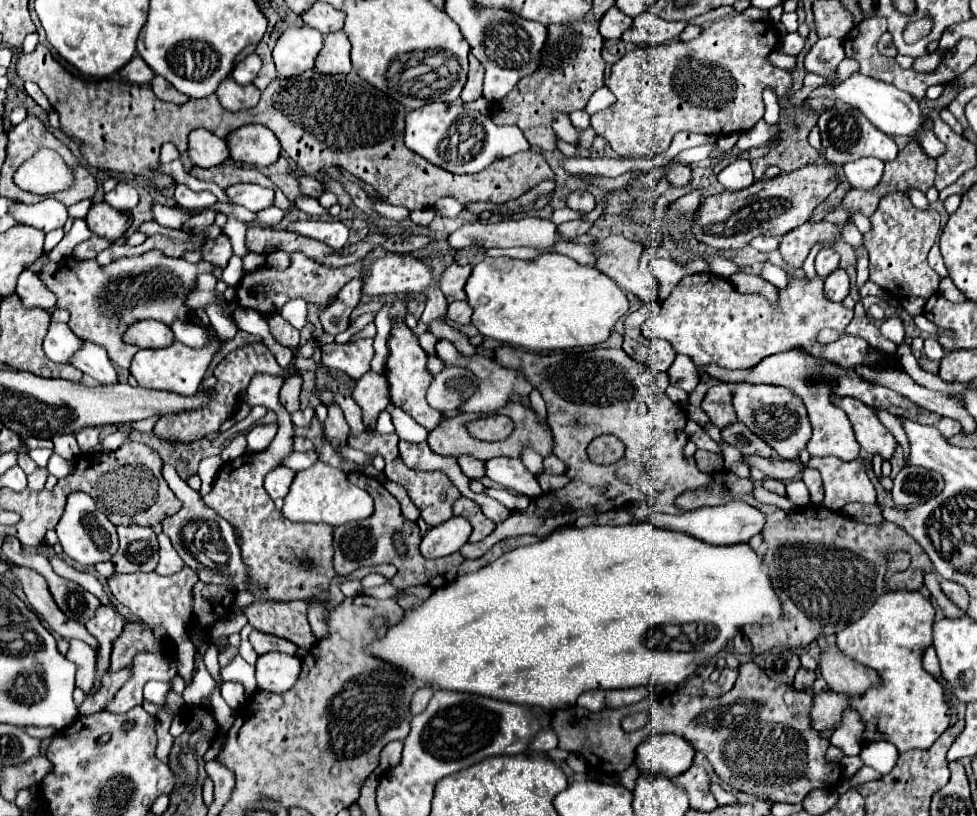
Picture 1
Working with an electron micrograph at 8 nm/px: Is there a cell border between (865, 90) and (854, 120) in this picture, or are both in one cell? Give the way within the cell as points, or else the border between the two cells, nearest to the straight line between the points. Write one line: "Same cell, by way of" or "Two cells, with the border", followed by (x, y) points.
Two cells, with the border (838, 102), (847, 103), (859, 109), (874, 127), (894, 138)

